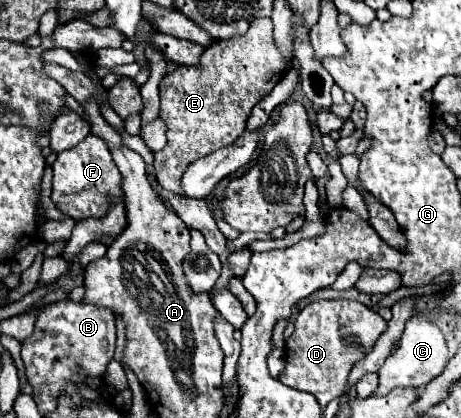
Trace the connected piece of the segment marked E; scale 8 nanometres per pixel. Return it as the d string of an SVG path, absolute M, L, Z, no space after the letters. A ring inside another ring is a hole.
M256 18L244 36L220 40L208 46L198 66L178 66L160 82L160 116L168 126L166 146L154 154L158 184L174 194L182 194L180 180L186 168L198 158L228 146L244 130L252 108L272 92L284 78L286 62L272 38L270 18Z

